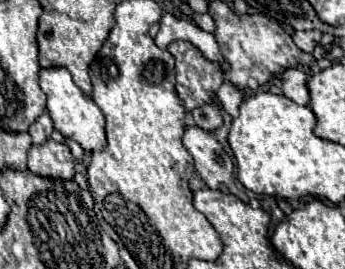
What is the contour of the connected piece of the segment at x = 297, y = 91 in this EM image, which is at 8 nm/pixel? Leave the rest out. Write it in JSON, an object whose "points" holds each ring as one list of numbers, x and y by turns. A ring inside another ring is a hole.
{"points":[[288,68,282,74,282,92,284,96,288,96,290,100,294,100,296,104,308,106,310,104,310,96,308,96,308,74,300,68]]}

